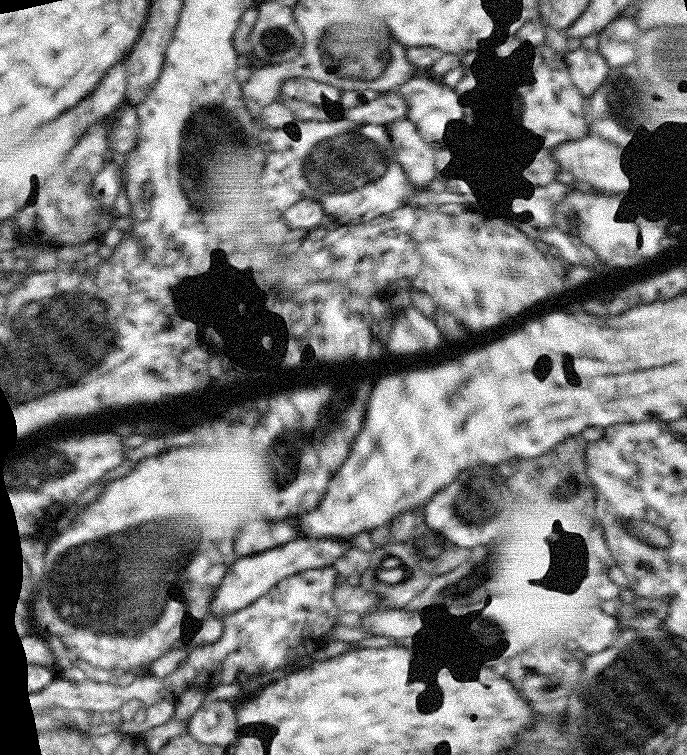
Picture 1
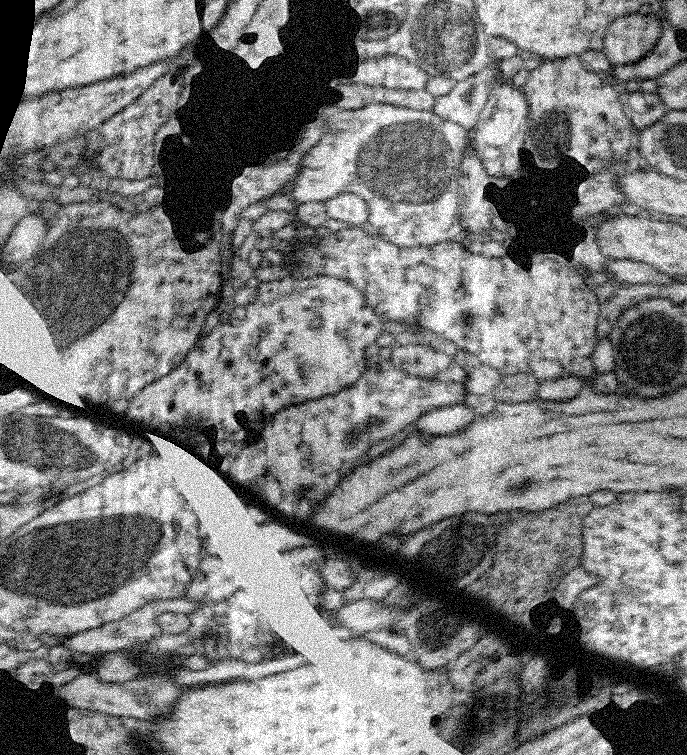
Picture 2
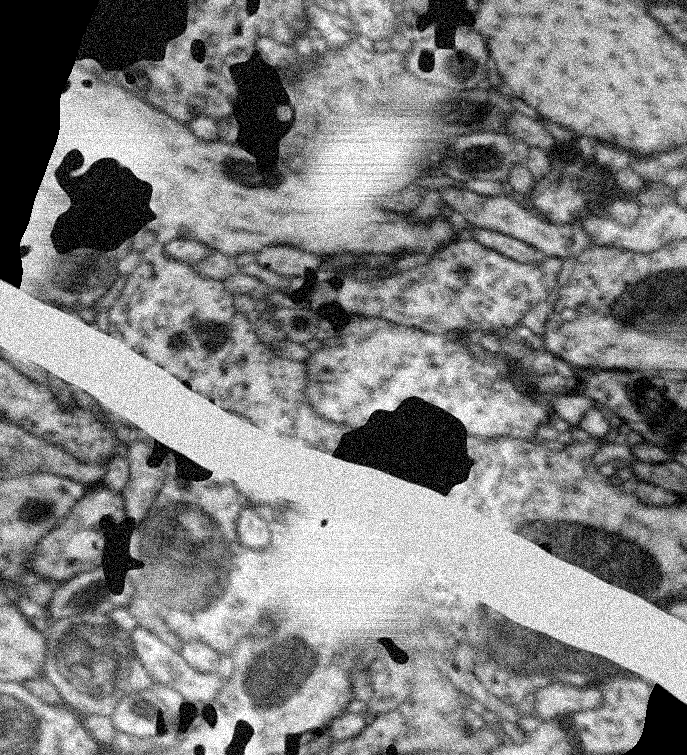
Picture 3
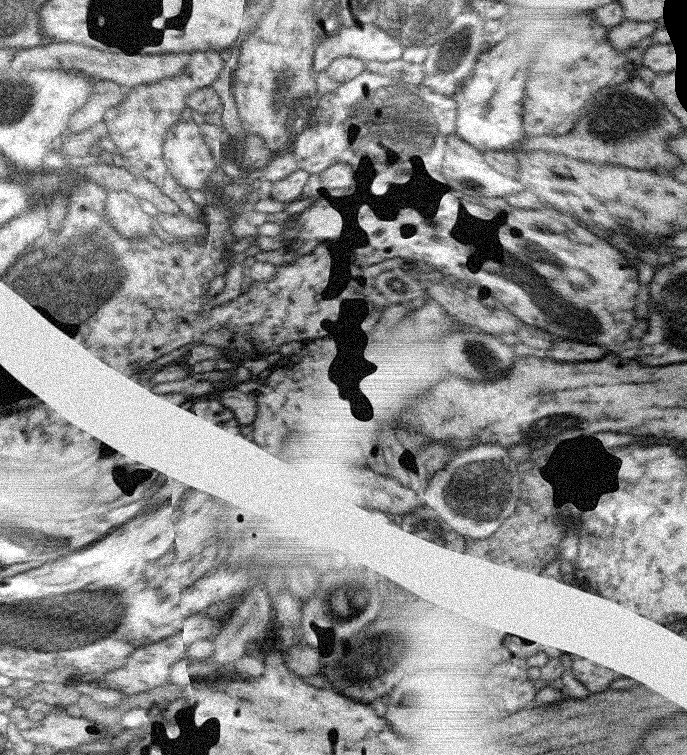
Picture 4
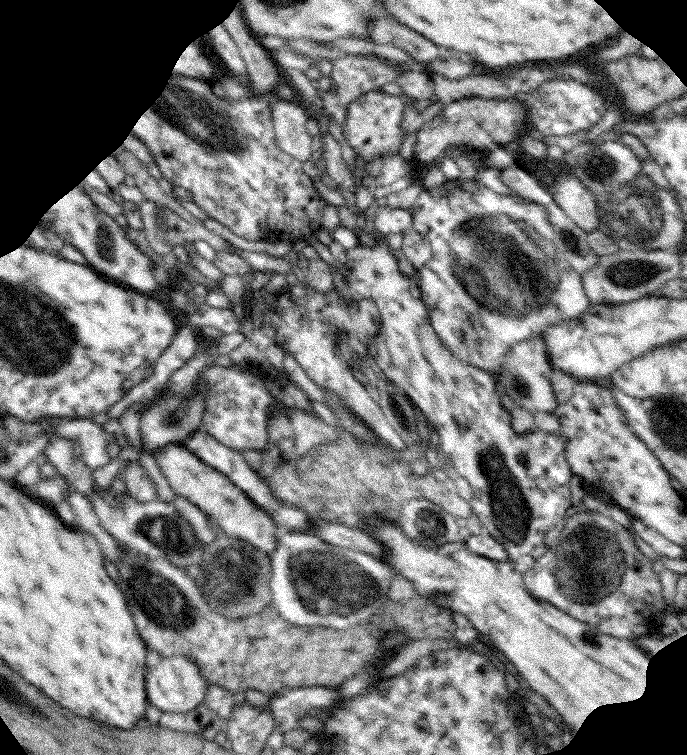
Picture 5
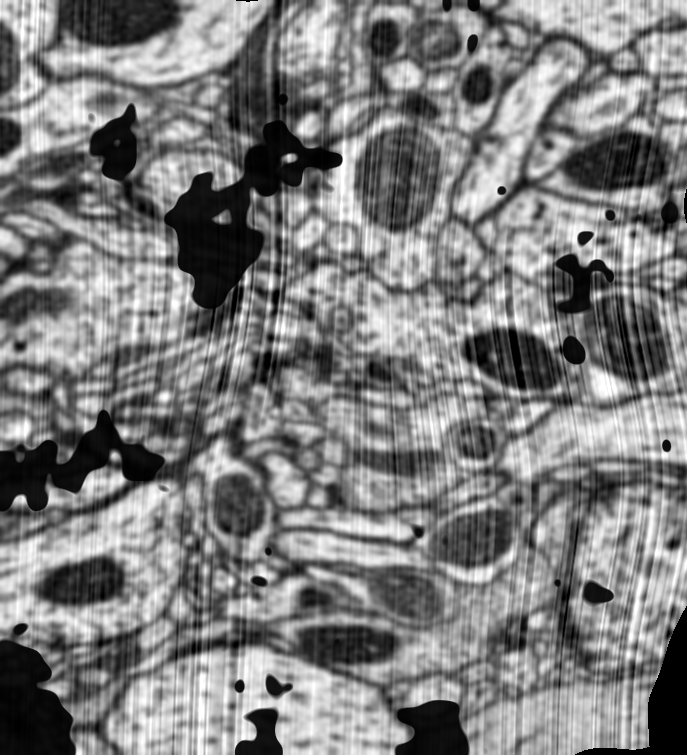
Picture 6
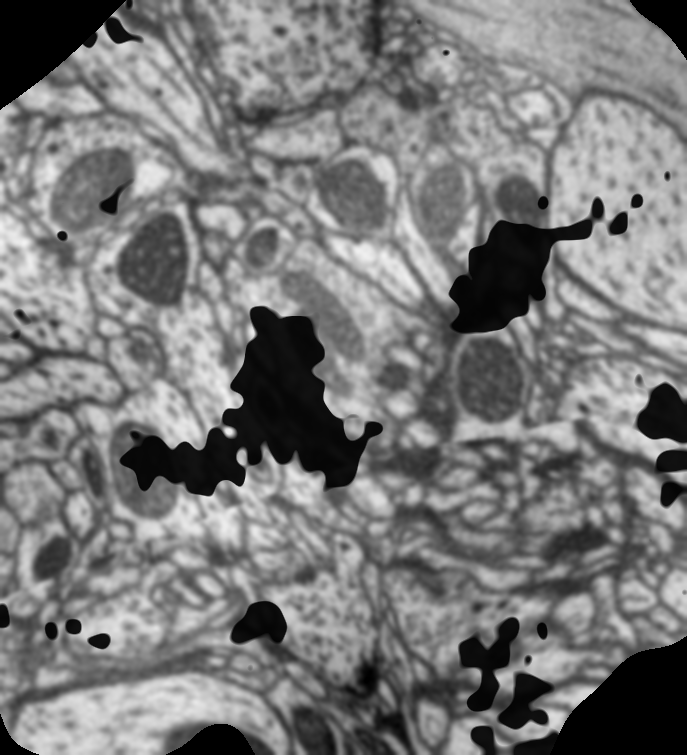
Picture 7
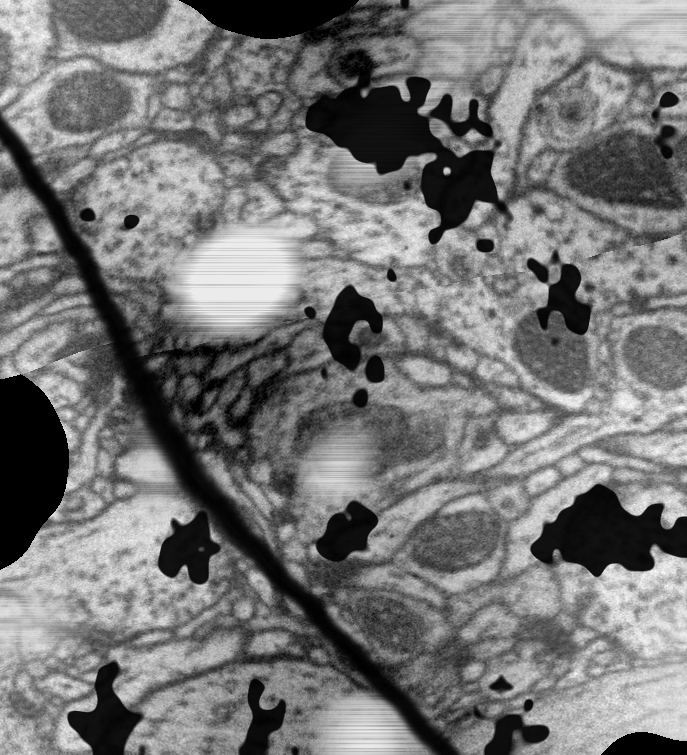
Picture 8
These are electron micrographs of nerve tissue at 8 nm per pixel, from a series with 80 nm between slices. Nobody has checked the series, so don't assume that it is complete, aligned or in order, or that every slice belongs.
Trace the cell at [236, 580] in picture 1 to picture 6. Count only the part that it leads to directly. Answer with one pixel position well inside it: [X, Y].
[313, 545]

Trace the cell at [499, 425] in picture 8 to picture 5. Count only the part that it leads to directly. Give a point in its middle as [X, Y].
[484, 546]

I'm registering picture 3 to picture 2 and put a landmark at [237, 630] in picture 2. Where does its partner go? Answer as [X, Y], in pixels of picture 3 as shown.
[586, 188]

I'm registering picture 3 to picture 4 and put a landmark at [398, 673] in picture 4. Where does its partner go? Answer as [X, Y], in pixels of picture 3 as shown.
[464, 89]

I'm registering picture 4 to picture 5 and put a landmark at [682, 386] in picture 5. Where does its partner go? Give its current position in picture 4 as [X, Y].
[582, 90]

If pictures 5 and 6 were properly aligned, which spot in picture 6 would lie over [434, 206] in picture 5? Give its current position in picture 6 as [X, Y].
[323, 196]

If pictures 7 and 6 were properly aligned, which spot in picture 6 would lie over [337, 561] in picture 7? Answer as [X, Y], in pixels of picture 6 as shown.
[263, 263]

